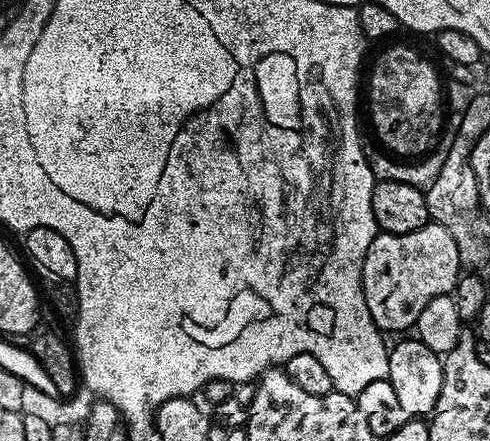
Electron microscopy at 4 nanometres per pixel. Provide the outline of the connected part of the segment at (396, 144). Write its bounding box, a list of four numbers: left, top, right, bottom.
[366,47,442,157]

